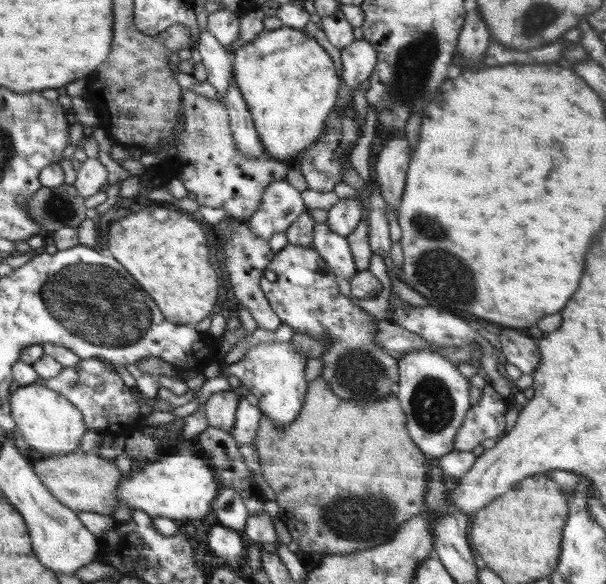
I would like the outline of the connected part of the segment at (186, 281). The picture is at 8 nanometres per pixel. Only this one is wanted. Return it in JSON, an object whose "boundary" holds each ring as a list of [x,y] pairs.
{"boundary":[[[153,206],[132,212],[111,222],[108,232],[109,252],[143,282],[143,288],[151,296],[160,311],[170,322],[197,324],[213,310],[217,302],[219,278],[209,264],[207,242],[203,230],[195,220],[185,216],[180,209],[170,208],[168,219],[156,220]]]}

